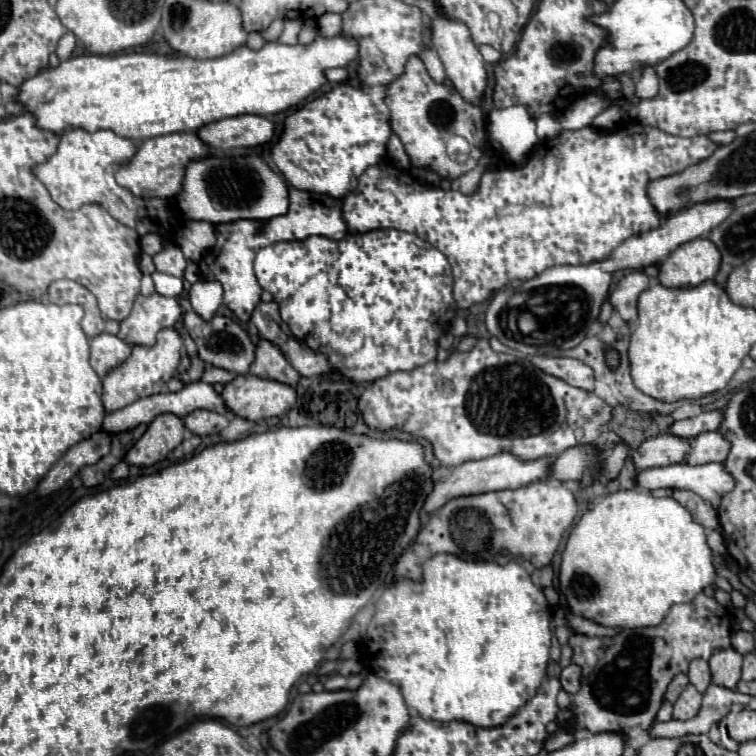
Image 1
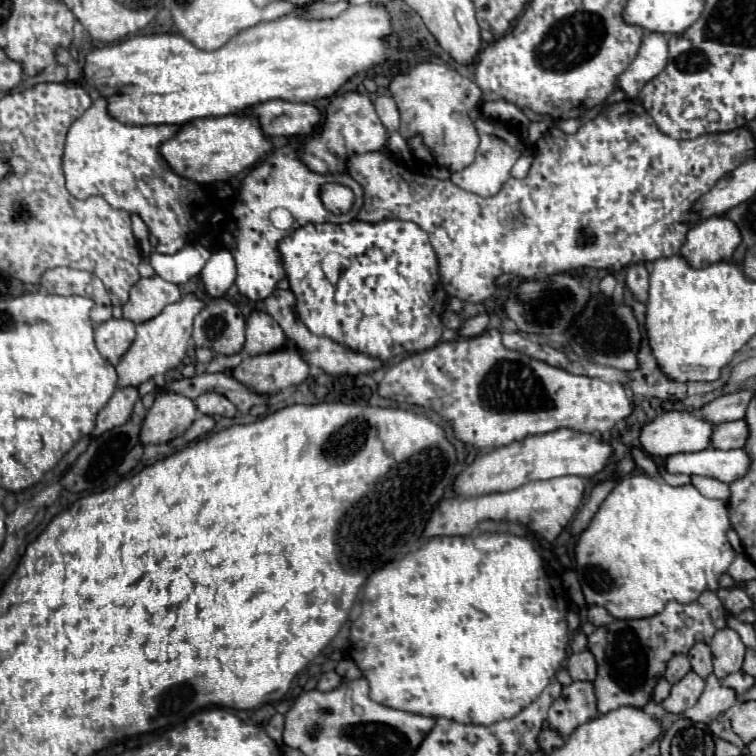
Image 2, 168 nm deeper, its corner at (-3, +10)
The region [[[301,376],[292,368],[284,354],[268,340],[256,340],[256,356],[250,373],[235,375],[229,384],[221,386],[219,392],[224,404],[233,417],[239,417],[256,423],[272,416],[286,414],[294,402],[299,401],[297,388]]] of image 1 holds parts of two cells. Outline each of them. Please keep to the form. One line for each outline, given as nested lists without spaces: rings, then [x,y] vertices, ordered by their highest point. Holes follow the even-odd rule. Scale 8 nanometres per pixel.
[[[256,340],[256,356],[250,373],[258,378],[274,380],[298,388],[301,376],[292,368],[284,354],[268,340]]]
[[[253,374],[235,375],[234,380],[229,384],[221,386],[220,395],[224,404],[233,417],[239,417],[256,423],[262,422],[272,416],[286,414],[294,402],[299,401],[297,388],[287,384],[258,378]]]

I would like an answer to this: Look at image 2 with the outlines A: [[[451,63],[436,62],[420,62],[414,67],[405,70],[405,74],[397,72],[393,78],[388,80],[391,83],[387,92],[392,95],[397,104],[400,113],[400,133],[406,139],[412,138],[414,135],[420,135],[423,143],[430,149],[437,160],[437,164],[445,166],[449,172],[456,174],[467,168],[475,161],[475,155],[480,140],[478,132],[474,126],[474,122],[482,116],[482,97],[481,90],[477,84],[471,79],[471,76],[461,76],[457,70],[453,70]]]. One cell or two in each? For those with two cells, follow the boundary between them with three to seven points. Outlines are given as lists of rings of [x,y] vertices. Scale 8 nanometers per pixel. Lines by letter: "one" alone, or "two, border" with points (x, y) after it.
A: one

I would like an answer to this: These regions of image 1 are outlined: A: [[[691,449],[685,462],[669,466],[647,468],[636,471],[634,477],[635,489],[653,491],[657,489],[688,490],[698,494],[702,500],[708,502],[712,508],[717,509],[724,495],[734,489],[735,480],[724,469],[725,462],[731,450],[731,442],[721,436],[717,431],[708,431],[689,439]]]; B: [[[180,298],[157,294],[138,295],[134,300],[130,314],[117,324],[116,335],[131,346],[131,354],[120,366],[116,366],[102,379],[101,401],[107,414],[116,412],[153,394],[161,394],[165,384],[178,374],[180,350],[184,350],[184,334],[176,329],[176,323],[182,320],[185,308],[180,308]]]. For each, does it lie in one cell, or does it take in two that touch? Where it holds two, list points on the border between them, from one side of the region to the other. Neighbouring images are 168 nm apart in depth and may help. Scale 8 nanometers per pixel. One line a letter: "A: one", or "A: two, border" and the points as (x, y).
A: two, border (684, 462), (690, 465), (708, 462), (722, 463)
B: two, border (174, 328), (165, 327), (149, 346), (133, 345), (131, 347)

